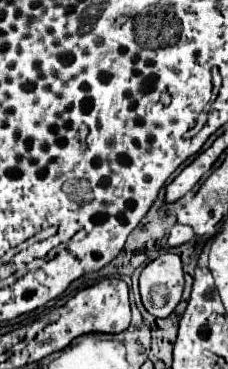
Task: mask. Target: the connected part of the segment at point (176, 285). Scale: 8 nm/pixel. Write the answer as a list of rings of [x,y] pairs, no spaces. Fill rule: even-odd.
[[[161,254],[139,276],[143,306],[157,318],[167,318],[181,302],[185,286],[183,264],[177,254]]]

